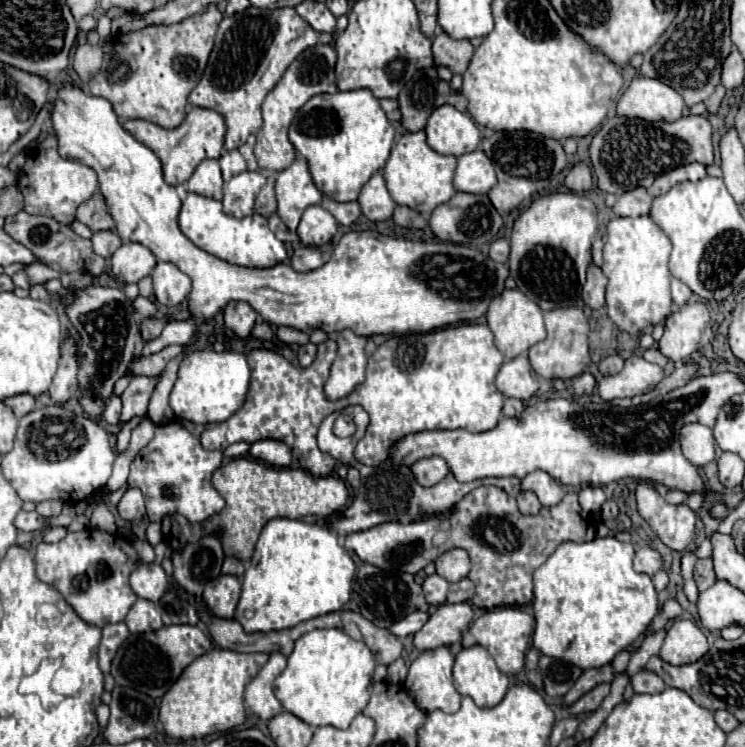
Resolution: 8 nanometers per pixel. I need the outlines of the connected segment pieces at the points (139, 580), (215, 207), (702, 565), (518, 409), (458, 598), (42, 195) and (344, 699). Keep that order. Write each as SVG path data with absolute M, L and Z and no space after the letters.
M140 564L130 576L130 586L138 598L158 602L168 590L168 580L160 564Z
M190 192L182 202L178 224L180 224L182 234L190 238L198 248L238 266L268 268L288 258L286 246L270 232L264 216L252 214L244 218L232 218L222 212L222 204L214 198L206 198L206 196Z
M712 558L698 560L696 570L694 570L694 580L698 590L706 590L714 584L714 570L712 570Z
M506 398L504 400L504 416L520 416L524 410L524 402L522 400L516 400L516 398Z
M464 578L462 582L450 584L446 600L448 602L468 602L472 598L472 594L474 594L474 584L468 578Z
M48 136L44 142L38 144L38 148L28 154L26 164L18 176L18 188L24 196L24 210L28 214L46 214L60 224L70 224L74 220L78 204L82 204L82 200L88 200L96 192L98 182L92 168L74 160L60 158L56 146L56 138Z
M336 628L312 630L296 640L286 670L274 680L274 694L290 714L306 724L344 730L368 706L374 666L374 654L364 642Z

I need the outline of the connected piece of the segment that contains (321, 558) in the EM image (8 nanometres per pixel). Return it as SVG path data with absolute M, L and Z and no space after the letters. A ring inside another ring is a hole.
M274 518L262 528L250 566L246 568L246 574L242 580L242 596L240 596L234 620L238 620L246 632L270 632L270 630L294 628L296 624L306 622L310 618L336 612L350 598L354 572L356 572L354 560L338 544L338 536L332 530L320 528L316 524L308 524L302 520Z

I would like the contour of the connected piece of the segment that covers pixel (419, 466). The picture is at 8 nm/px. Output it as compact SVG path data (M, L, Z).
M432 456L432 458L422 458L416 464L412 464L412 472L422 486L434 486L450 472L450 468L444 458Z

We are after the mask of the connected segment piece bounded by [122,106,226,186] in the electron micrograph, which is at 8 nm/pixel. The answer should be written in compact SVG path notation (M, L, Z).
M194 106L186 120L174 128L174 130L166 130L158 124L152 124L148 120L126 120L122 124L138 142L146 144L162 162L162 170L164 170L164 180L172 186L184 184L196 170L196 166L204 160L204 158L220 158L224 152L224 138L226 138L226 122L224 118L208 108L198 108Z

